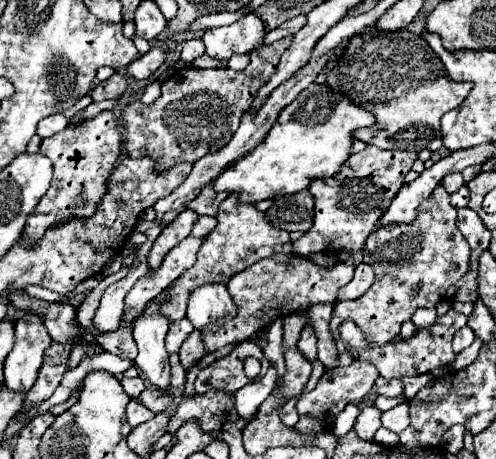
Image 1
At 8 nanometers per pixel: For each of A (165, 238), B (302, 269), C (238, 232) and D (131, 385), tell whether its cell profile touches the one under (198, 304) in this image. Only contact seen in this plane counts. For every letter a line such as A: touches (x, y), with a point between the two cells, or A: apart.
A: apart
B: touches (233, 301)
C: touches (198, 287)
D: apart

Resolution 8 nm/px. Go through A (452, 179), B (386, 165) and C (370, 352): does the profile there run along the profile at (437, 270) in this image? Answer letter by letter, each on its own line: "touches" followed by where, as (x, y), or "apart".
A: touches (445, 188)
B: touches (367, 237)
C: touches (360, 330)

